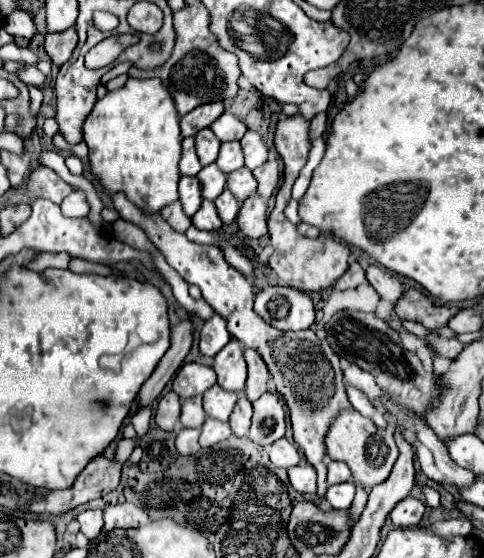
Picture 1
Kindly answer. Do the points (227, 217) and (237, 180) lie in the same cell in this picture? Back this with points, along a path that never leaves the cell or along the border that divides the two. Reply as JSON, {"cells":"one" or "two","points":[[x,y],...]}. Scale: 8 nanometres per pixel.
{"cells":"two","points":[[226,188],[228,188],[228,191],[230,191],[230,193],[232,193],[232,195],[239,201],[240,205]]}

